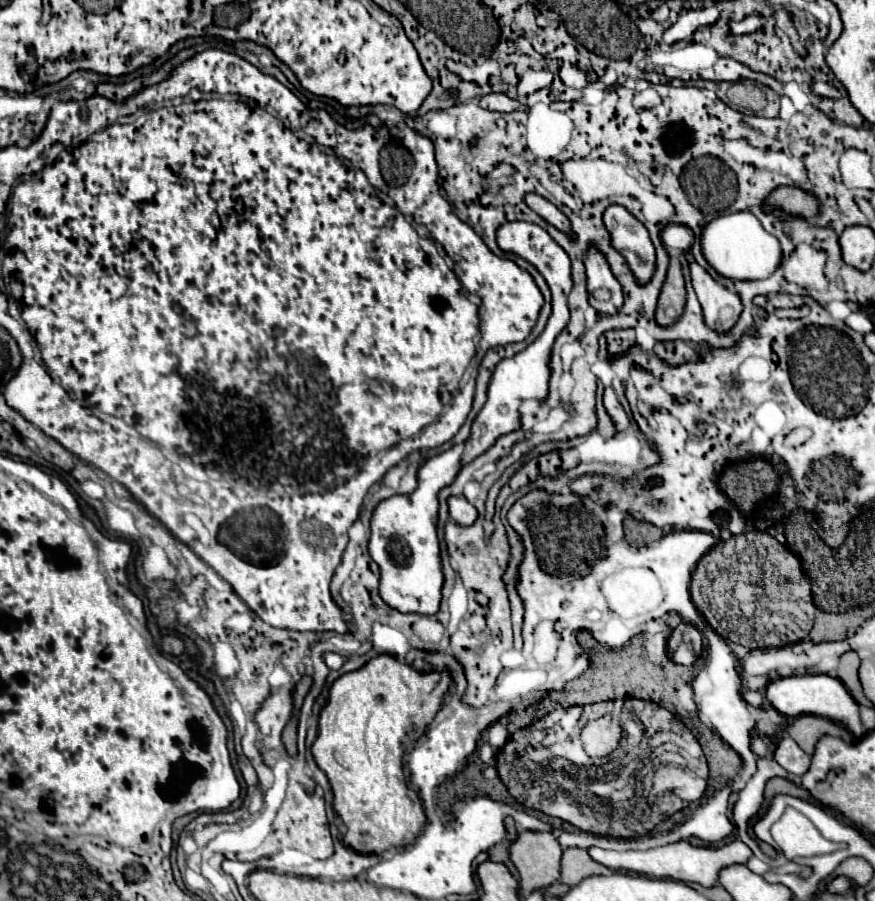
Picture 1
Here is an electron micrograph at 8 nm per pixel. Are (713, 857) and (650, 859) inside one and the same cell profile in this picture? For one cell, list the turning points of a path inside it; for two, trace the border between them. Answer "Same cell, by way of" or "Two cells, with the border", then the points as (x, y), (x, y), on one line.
Same cell, by way of (681, 857)

